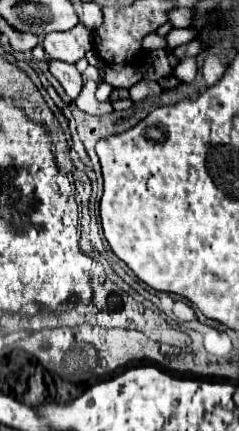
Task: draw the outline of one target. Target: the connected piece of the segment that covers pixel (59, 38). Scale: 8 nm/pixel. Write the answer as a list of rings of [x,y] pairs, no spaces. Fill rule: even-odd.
[[[81,23],[65,33],[47,33],[43,49],[49,59],[77,63],[87,51],[93,49],[93,33]]]

